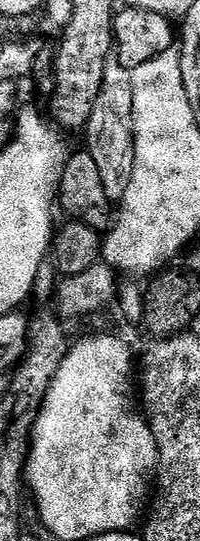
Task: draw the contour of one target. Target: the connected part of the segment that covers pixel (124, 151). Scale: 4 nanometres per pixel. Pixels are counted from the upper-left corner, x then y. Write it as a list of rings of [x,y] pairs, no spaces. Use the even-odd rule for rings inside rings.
[[[118,61],[106,65],[106,77],[102,81],[100,96],[94,113],[86,128],[87,150],[91,151],[98,171],[102,173],[102,185],[106,185],[106,195],[110,201],[123,200],[132,184],[136,168],[136,130],[134,129],[134,85],[132,71]]]

